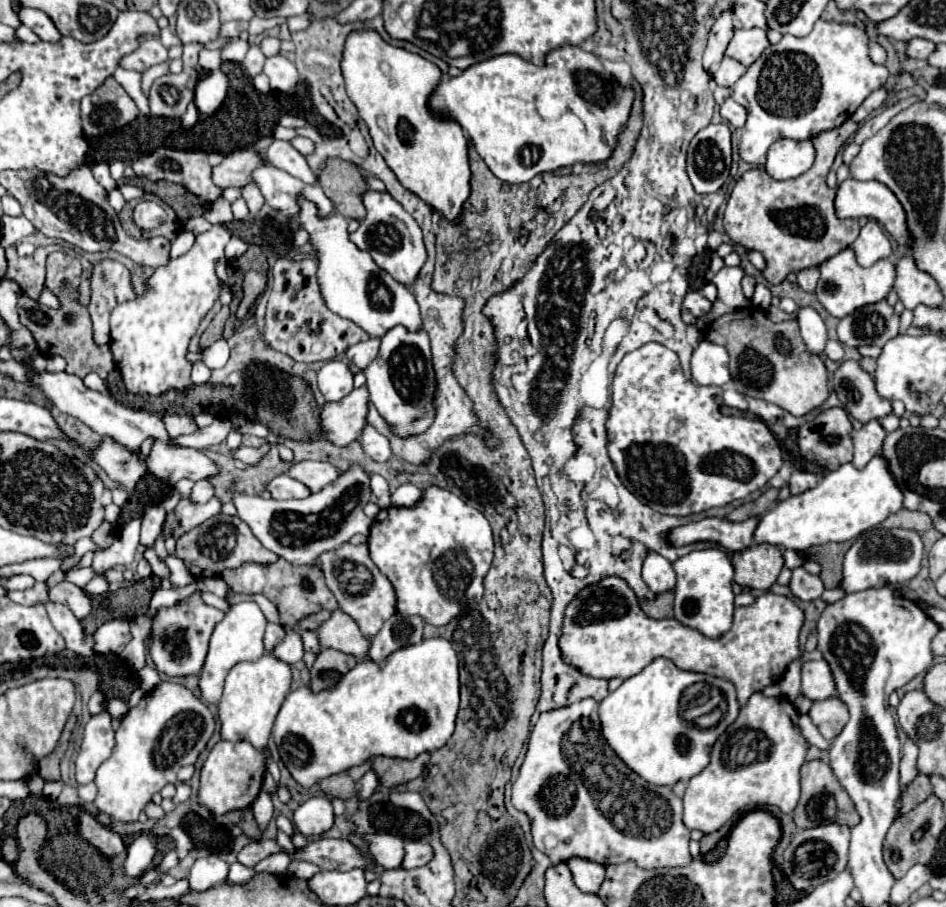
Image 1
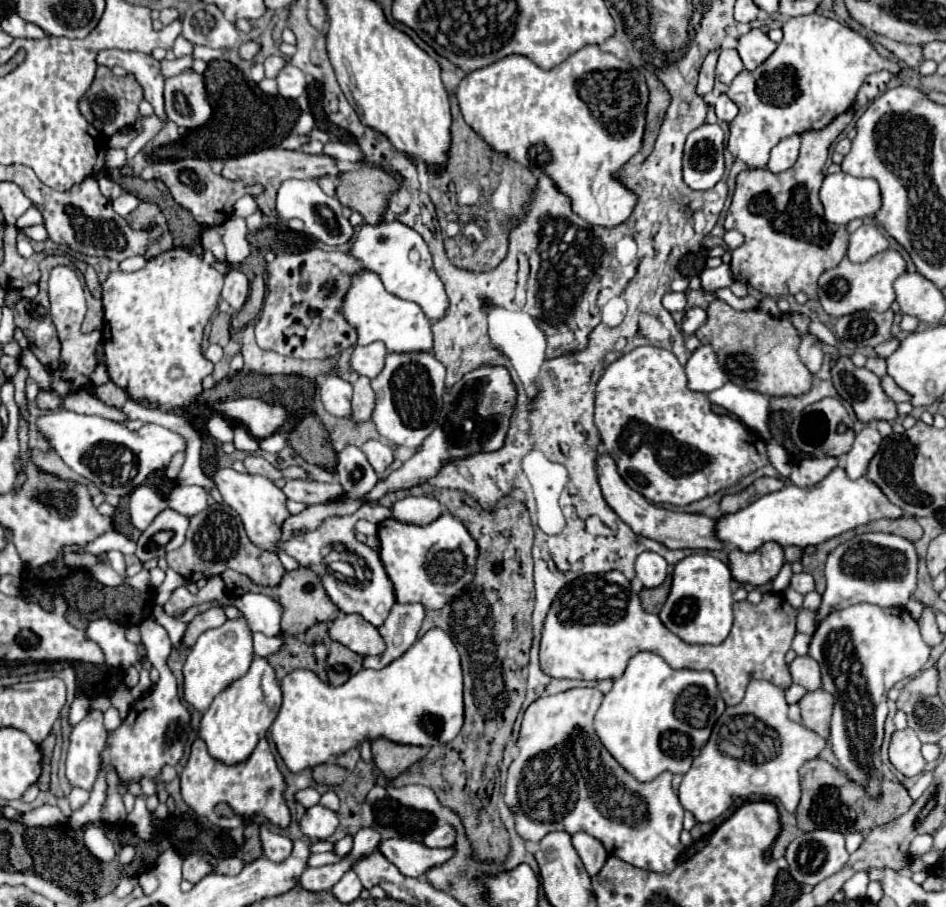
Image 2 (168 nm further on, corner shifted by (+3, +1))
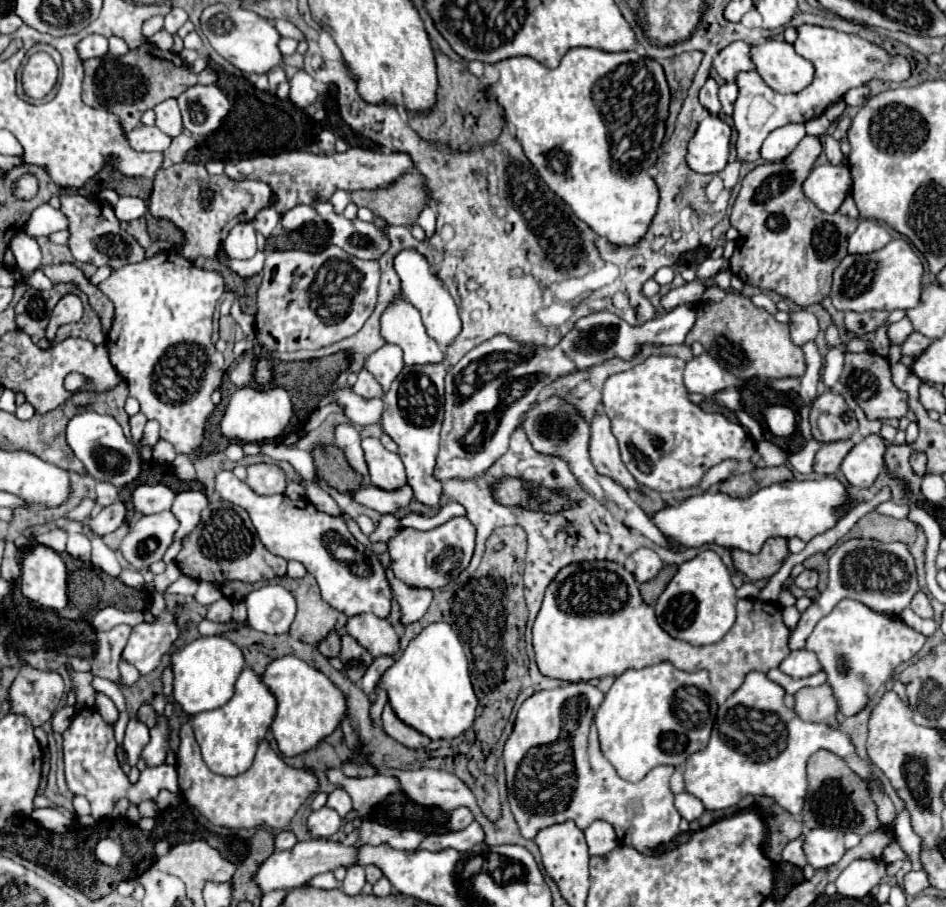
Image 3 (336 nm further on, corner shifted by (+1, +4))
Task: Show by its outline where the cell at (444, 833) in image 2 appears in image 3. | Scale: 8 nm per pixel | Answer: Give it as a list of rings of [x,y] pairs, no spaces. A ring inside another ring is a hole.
[[[458,807],[458,809],[454,809],[452,815],[450,815],[450,829],[452,829],[452,831],[460,831],[460,829],[468,827],[472,821],[474,821],[472,811],[470,811],[468,807]]]

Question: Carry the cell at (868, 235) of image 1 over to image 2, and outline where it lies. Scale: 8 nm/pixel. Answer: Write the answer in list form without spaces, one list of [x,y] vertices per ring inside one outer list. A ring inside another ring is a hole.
[[[872,222],[862,224],[852,236],[850,236],[850,246],[848,246],[848,258],[852,262],[866,262],[878,252],[888,250],[888,240],[880,232],[880,228]]]

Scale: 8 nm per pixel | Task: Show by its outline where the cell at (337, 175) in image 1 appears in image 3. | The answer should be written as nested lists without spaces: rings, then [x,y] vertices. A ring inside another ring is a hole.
[[[406,173],[392,187],[376,191],[350,193],[358,207],[368,207],[388,225],[412,227],[426,207],[426,177],[422,173]]]

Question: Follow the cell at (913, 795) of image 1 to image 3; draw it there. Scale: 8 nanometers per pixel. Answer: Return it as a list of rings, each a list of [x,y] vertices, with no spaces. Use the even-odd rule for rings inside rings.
[[[820,749],[808,759],[808,799],[802,811],[802,821],[806,829],[826,827],[838,829],[842,833],[854,831],[858,835],[872,833],[880,829],[880,821],[876,817],[876,805],[870,799],[870,787],[862,781],[844,759],[838,755]]]

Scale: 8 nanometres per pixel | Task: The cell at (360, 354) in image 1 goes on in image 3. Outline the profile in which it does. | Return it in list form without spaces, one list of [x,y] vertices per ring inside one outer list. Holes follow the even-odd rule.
[[[384,345],[366,359],[366,369],[376,377],[384,393],[388,393],[394,377],[398,377],[398,373],[404,369],[402,349],[398,349],[396,345]]]

